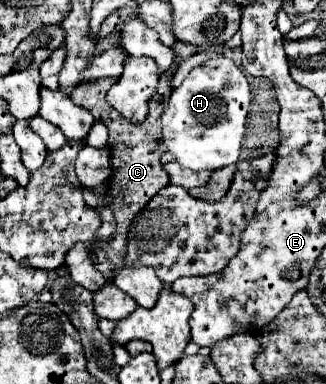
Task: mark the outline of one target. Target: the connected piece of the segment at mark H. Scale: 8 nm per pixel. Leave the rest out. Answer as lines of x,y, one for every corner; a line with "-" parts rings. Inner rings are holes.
221,56
193,68
183,84
173,90
161,114
163,142
175,156
175,162
189,170
217,170
235,164
241,156
249,102
247,76
233,60

